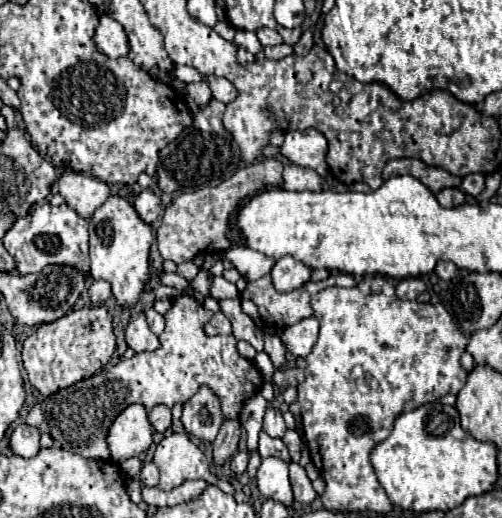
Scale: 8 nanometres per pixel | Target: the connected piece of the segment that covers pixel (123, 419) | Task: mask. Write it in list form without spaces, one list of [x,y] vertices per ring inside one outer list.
[[[142,404],[128,406],[110,426],[108,446],[112,460],[122,464],[124,460],[148,450],[154,442],[154,428],[148,420],[148,410]]]

